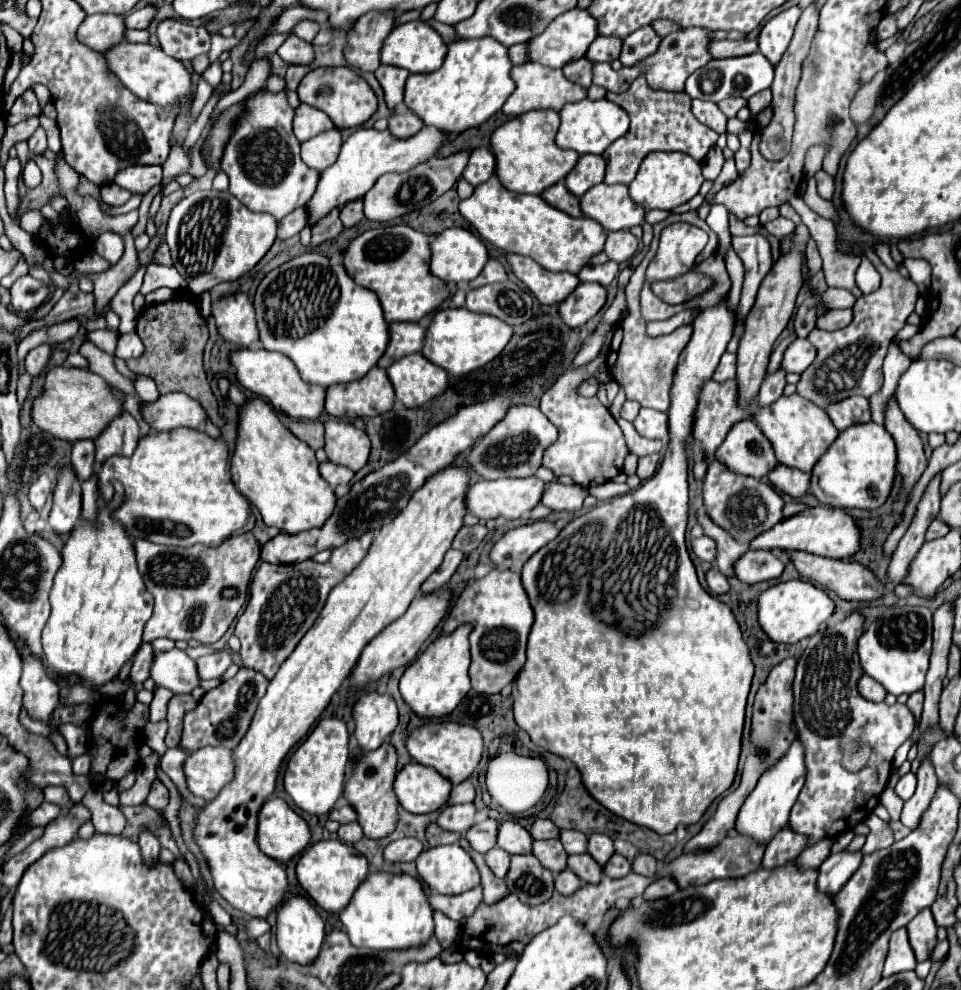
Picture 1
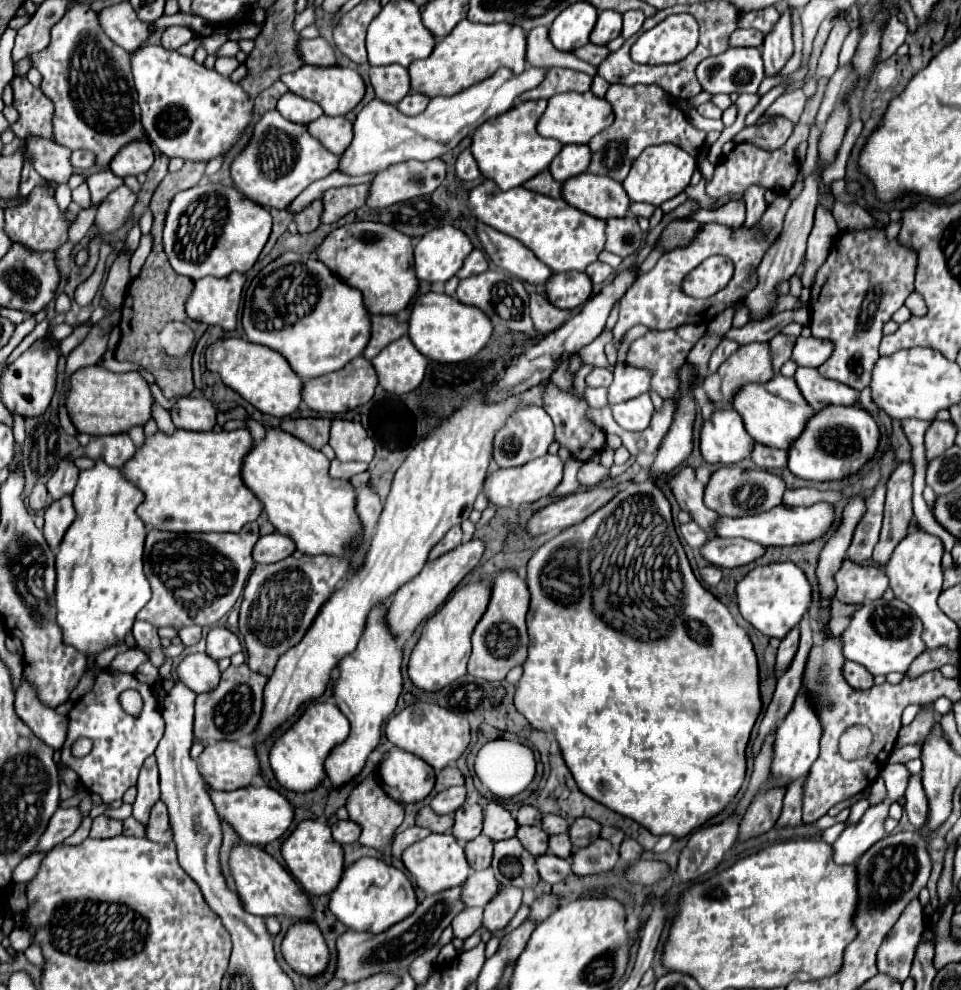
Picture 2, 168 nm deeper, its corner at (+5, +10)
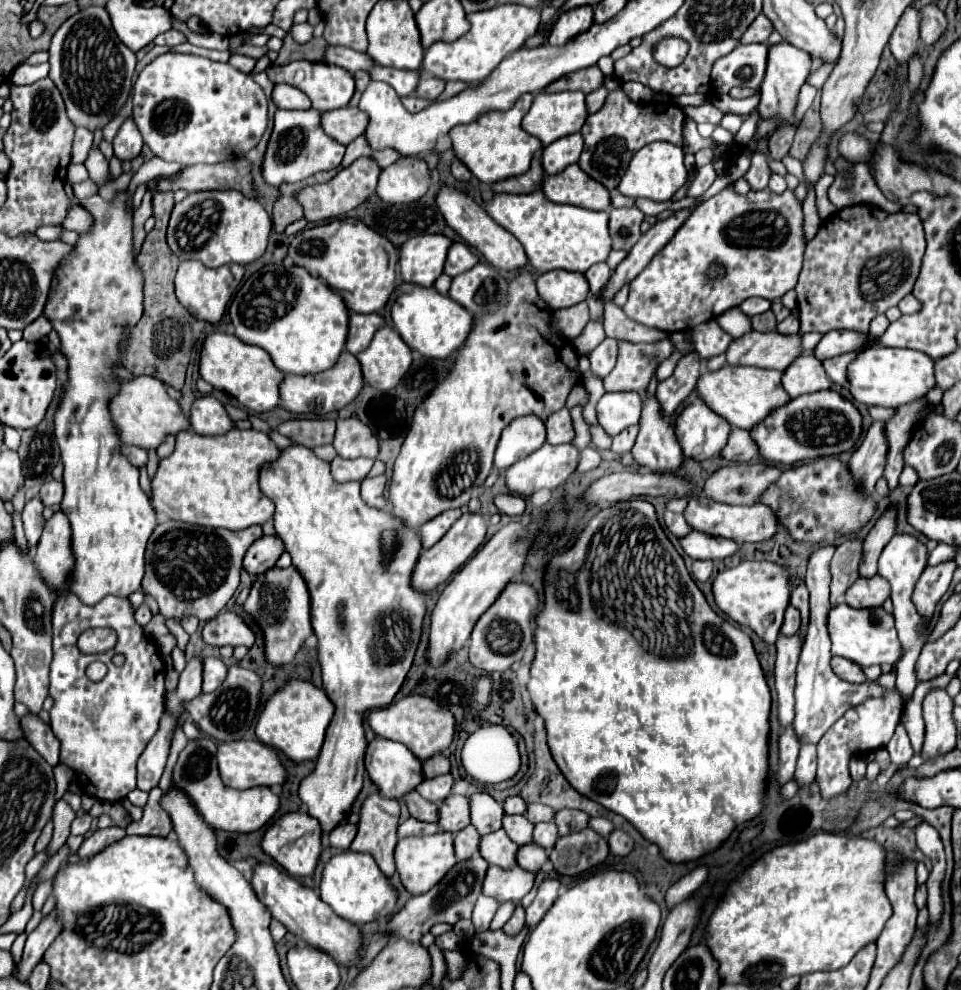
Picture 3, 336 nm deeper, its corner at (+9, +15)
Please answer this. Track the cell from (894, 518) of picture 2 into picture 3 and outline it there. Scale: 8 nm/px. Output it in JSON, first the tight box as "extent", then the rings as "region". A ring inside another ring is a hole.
{"extent":[858,509,896,577],"region":[[[890,509],[876,521],[876,525],[872,527],[872,531],[866,535],[866,539],[862,543],[862,559],[860,559],[860,567],[858,567],[860,577],[876,575],[878,557],[880,557],[882,549],[886,547],[886,543],[890,541],[890,537],[894,535],[894,531],[896,531],[896,513]]]}

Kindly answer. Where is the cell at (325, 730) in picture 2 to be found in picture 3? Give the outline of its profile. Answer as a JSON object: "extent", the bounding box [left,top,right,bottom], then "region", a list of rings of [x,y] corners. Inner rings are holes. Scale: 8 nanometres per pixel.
{"extent":[256,679,334,763],"region":[[[290,679],[264,701],[258,715],[256,735],[262,743],[286,753],[286,757],[290,757],[296,763],[316,759],[322,749],[324,733],[328,723],[332,721],[332,715],[334,705],[320,687],[312,685],[310,681]]]}

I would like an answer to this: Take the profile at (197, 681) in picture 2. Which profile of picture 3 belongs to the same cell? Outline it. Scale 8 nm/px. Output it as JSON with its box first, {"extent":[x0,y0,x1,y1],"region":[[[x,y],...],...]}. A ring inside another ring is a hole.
{"extent":[204,657,228,693],"region":[[[204,657],[204,693],[212,693],[218,689],[228,673],[228,667],[222,659],[216,657]]]}

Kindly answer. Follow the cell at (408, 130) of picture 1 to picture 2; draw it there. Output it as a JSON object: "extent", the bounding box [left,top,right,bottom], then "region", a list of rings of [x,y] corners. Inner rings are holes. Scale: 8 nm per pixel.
{"extent":[396,92,430,116],"region":[[[410,92],[408,96],[404,96],[404,98],[396,104],[396,108],[398,108],[402,114],[406,114],[406,116],[416,116],[416,114],[420,114],[420,112],[426,110],[428,102],[430,102],[430,100],[428,100],[424,94]]]}

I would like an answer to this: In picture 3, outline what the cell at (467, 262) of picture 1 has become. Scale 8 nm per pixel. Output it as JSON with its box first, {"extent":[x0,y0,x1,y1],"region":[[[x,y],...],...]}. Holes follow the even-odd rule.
{"extent":[400,235,452,287],"region":[[[416,235],[400,247],[400,277],[406,283],[432,287],[442,275],[446,253],[452,241],[444,235]]]}

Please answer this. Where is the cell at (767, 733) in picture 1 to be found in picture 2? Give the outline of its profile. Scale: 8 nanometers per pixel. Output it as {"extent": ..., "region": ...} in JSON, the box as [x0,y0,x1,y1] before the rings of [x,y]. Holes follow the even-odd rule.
{"extent":[774,628,800,674],"region":[[[792,628],[792,630],[788,632],[788,636],[780,642],[778,656],[776,656],[776,666],[774,666],[774,672],[776,672],[776,674],[784,672],[784,670],[790,666],[794,654],[796,654],[796,650],[798,650],[798,638],[800,638],[800,630],[798,630],[798,628]]]}

